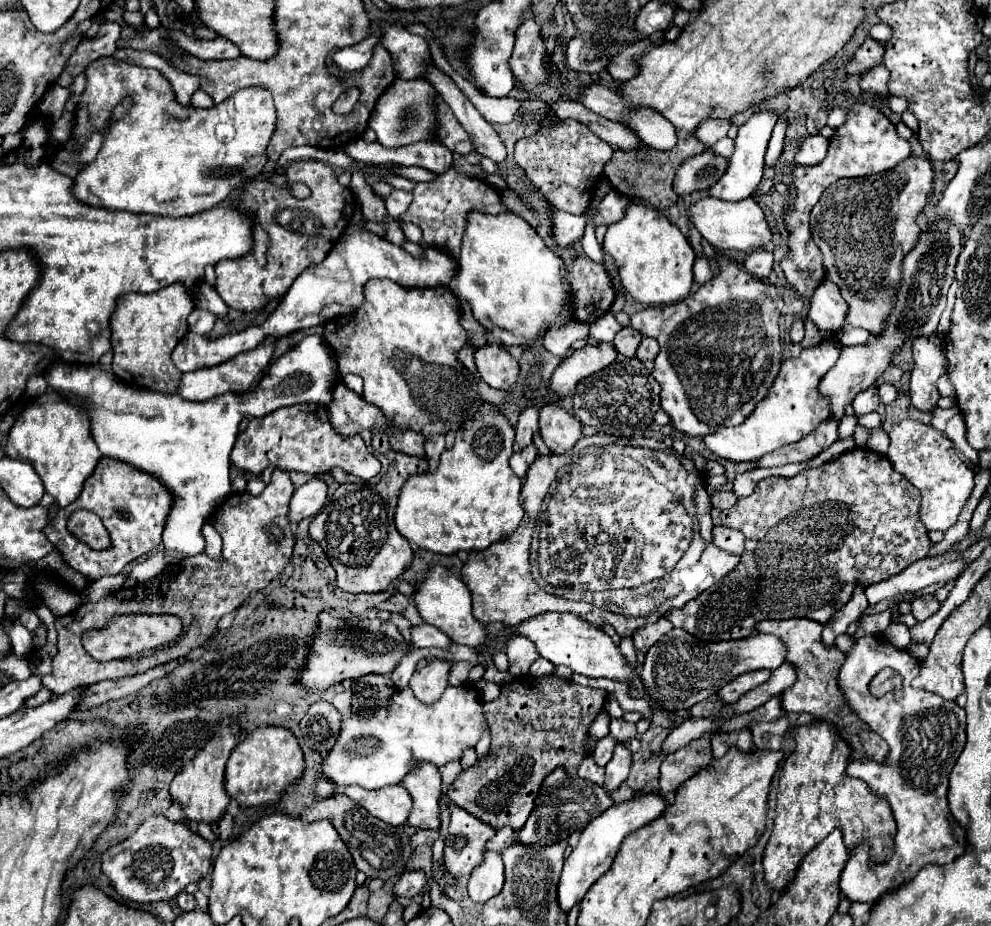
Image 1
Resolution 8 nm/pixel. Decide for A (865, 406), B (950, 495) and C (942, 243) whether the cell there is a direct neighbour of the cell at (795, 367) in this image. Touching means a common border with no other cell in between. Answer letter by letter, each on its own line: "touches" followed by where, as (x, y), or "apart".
A: apart
B: apart
C: touches (822, 378)

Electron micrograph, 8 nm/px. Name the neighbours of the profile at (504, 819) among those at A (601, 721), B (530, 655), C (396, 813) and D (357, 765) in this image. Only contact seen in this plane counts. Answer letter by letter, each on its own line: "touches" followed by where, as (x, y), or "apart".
A: touches (588, 729)
B: touches (520, 676)
C: apart
D: touches (484, 715)

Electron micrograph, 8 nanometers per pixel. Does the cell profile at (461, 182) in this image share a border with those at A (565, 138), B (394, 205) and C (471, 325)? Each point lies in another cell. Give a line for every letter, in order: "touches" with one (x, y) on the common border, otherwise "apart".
A: apart
B: touches (408, 206)
C: apart

